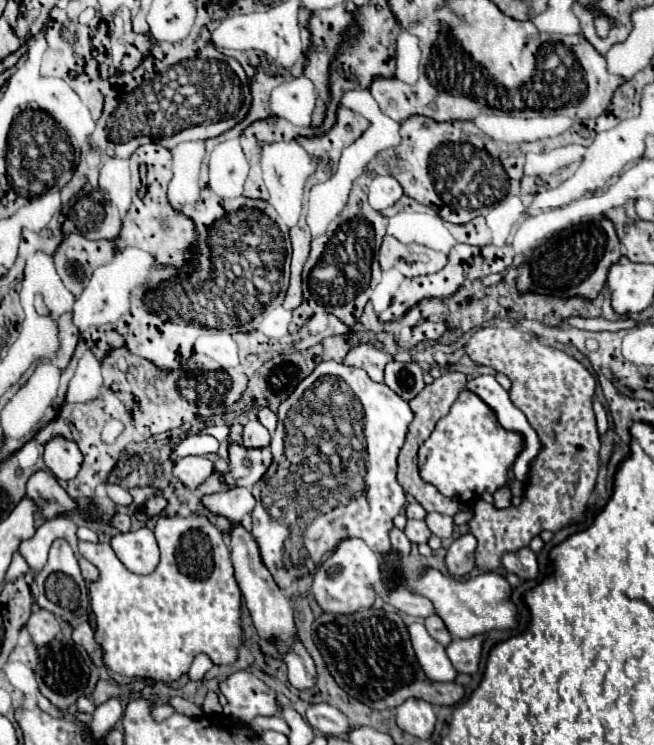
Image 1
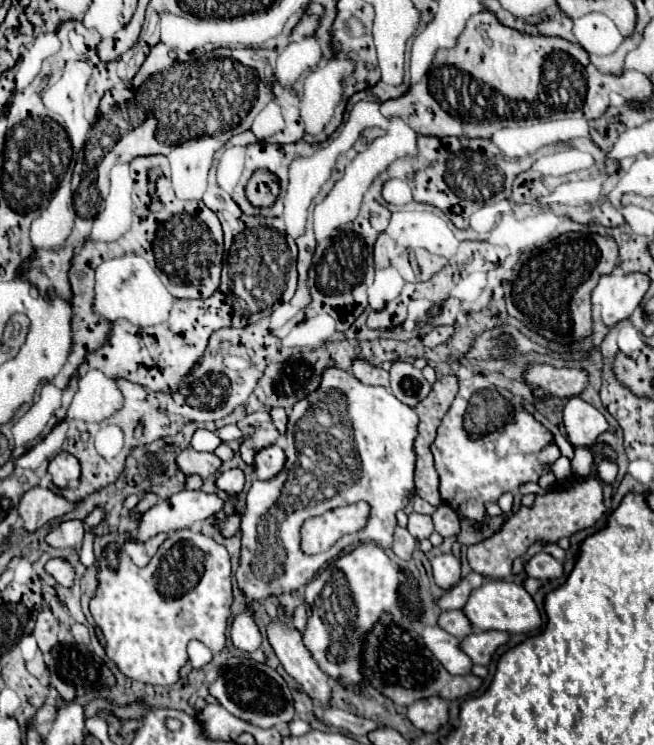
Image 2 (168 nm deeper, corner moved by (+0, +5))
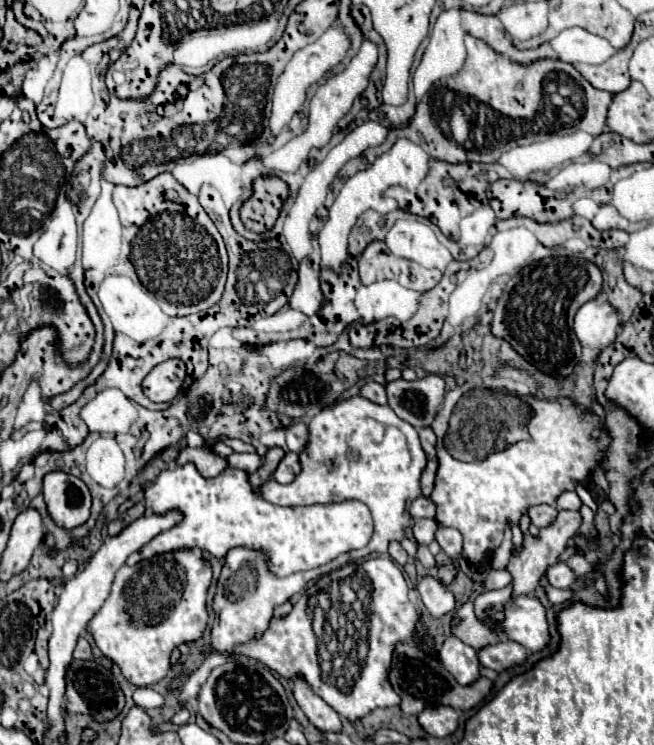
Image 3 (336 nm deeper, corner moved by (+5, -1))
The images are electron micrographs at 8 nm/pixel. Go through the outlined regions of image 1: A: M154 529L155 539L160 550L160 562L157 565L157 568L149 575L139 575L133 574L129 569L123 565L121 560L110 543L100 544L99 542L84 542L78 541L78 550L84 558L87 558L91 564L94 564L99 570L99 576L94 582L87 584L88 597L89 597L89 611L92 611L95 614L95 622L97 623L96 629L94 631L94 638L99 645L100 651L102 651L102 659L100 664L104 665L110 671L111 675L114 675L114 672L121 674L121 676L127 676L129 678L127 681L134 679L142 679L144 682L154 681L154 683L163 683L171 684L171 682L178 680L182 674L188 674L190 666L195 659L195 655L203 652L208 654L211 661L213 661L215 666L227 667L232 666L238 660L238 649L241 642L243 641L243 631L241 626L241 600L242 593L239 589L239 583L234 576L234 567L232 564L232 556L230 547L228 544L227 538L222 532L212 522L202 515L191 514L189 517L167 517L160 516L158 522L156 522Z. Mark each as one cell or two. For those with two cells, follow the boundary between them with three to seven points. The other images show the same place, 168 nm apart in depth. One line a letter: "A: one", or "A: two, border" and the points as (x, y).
A: one

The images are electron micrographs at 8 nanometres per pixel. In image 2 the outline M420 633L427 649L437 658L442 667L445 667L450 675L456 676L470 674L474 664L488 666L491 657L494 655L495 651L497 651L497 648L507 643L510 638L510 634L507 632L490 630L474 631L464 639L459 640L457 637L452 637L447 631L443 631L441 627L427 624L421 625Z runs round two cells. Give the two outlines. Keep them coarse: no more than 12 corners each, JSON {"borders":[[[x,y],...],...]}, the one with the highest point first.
{"borders":[[[421,625],[421,638],[450,675],[474,665],[439,626]],[[474,631],[458,643],[476,665],[488,666],[507,643],[504,631]]]}

